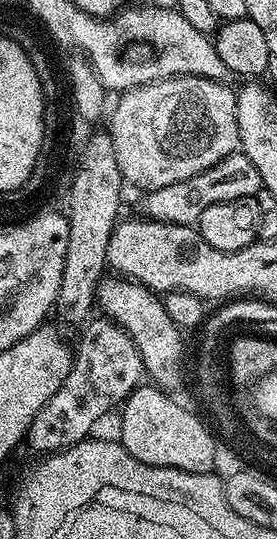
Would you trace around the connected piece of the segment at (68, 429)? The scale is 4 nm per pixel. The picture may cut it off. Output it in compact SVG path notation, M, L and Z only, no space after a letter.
M95 317L79 333L79 348L74 348L65 381L59 384L57 393L49 397L49 401L39 410L27 429L25 447L36 451L36 456L43 457L48 453L64 451L88 438L94 432L91 430L94 429L95 422L115 406L116 410L140 386L144 378L139 351L131 340L130 333L118 324L106 317Z

